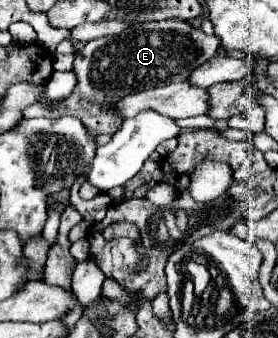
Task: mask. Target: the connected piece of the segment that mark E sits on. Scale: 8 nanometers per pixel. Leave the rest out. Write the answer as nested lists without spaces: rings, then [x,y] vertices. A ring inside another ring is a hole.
[[[181,19],[135,23],[117,35],[93,39],[75,55],[73,71],[77,75],[77,85],[71,97],[55,105],[55,111],[65,111],[67,115],[79,117],[79,121],[83,121],[93,135],[115,133],[121,119],[111,111],[111,103],[127,93],[141,91],[151,85],[185,81],[195,67],[209,61],[217,53],[219,45],[219,37],[205,35],[201,29],[195,29]]]

